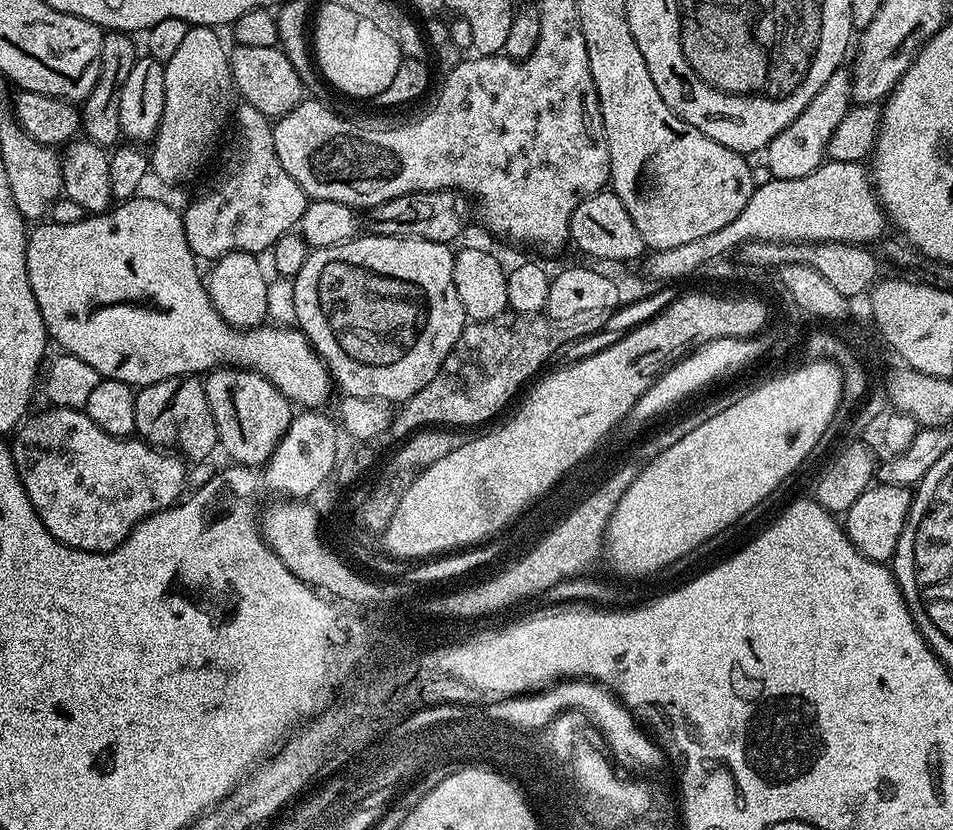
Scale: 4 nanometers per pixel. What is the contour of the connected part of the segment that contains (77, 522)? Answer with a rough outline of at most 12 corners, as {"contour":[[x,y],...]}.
{"contour":[[45,407],[10,440],[46,530],[112,552],[185,495],[179,455]]}

